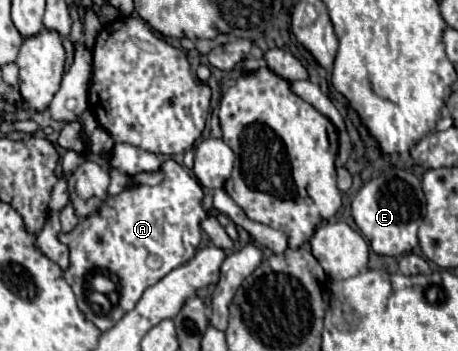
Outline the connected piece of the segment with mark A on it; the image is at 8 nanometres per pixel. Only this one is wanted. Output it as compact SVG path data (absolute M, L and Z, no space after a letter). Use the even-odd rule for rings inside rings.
M173 159L163 161L161 171L165 179L159 185L127 187L119 195L109 197L99 213L81 219L73 231L59 235L59 241L65 243L70 252L65 279L77 297L79 309L99 331L113 327L125 311L129 313L137 305L147 287L181 267L181 263L187 263L201 243L201 219L207 211L201 205L203 189L199 181ZM92 267L105 267L119 277L119 305L107 315L95 315L85 297L85 275Z

